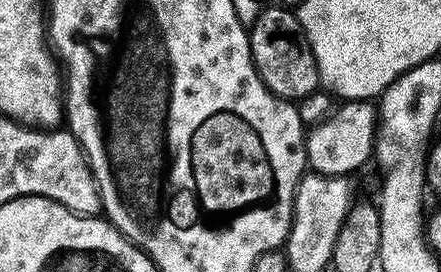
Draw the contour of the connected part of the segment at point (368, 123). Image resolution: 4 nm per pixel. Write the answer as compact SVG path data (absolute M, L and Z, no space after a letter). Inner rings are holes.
M348 101L340 106L329 118L317 124L306 137L307 163L314 175L345 178L353 175L353 172L361 171L367 163L372 163L375 134L379 126L376 105L371 102Z

